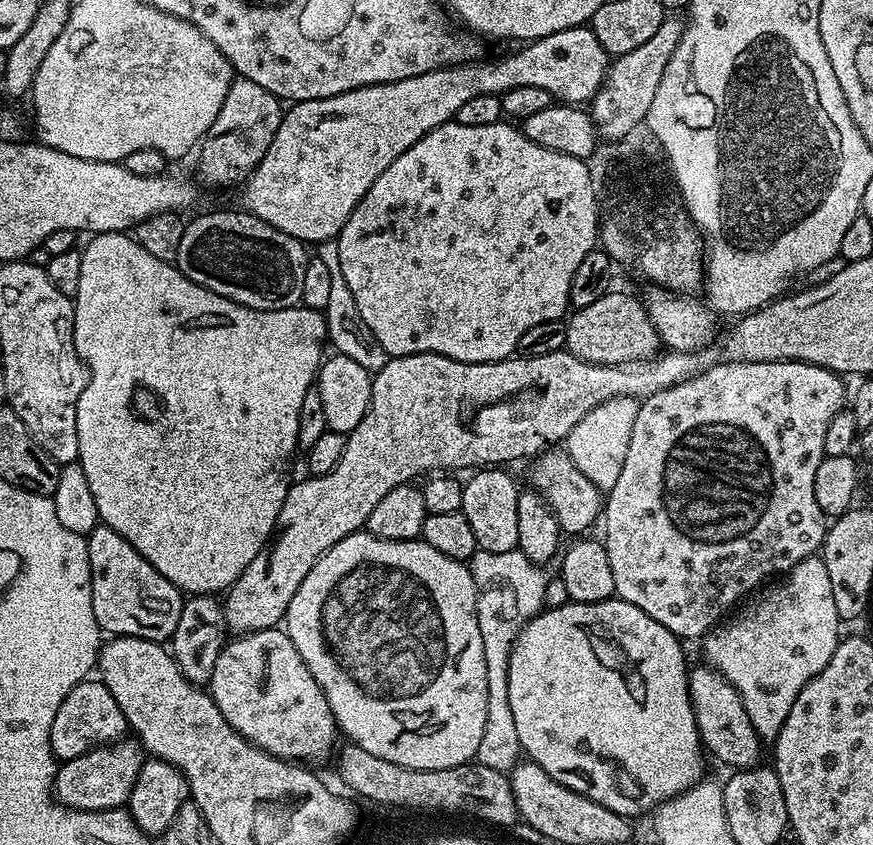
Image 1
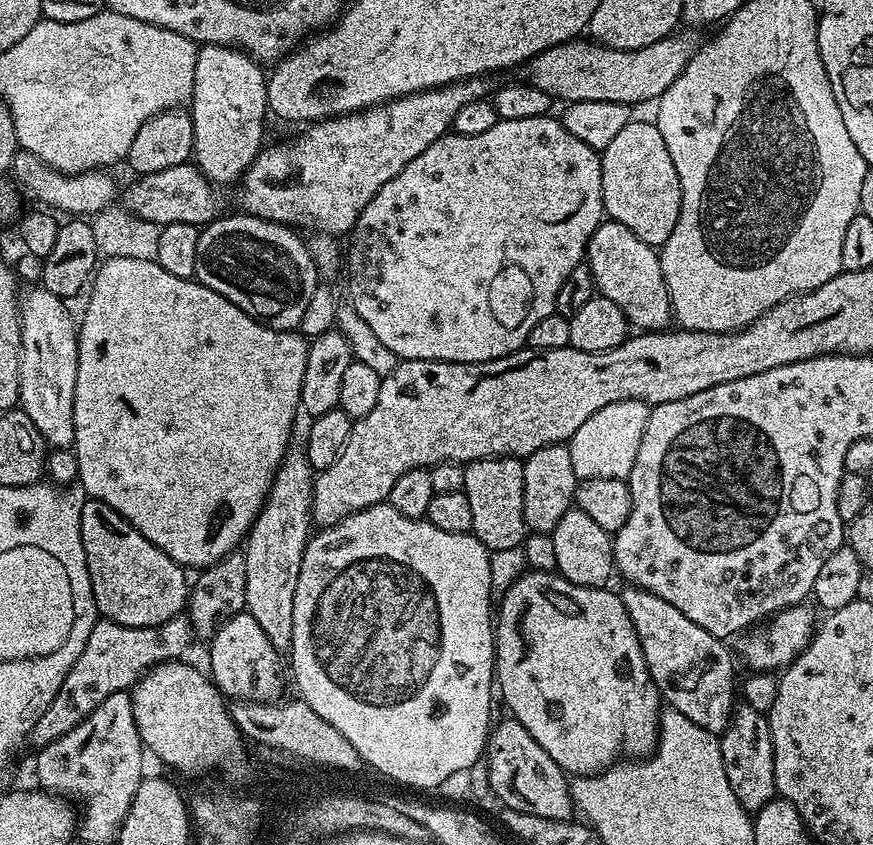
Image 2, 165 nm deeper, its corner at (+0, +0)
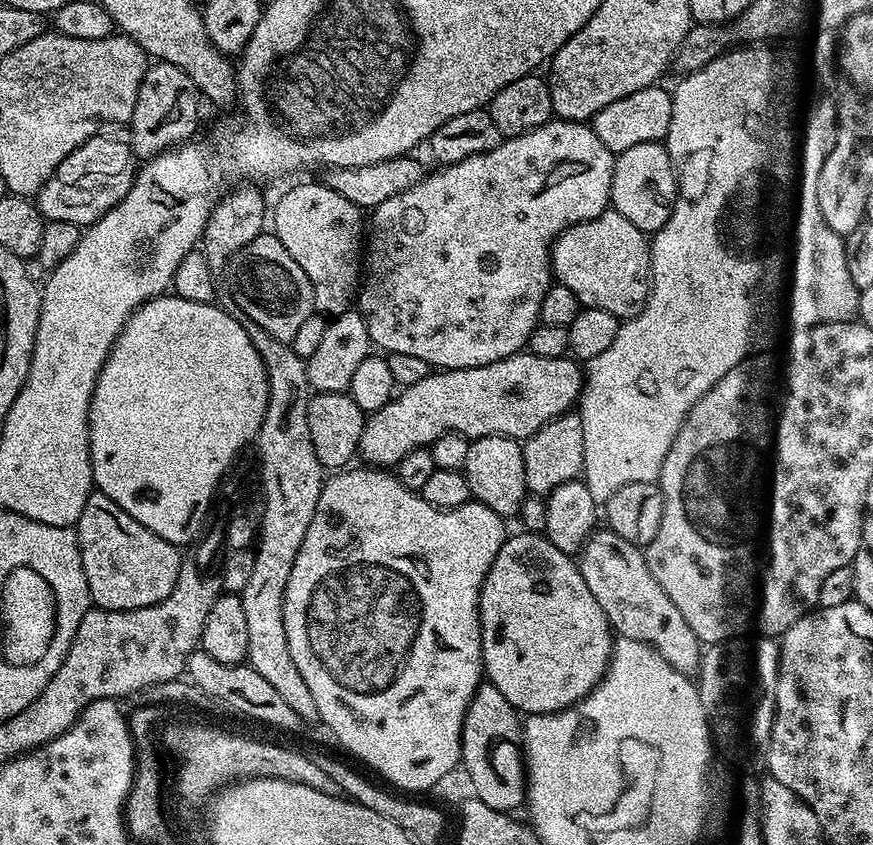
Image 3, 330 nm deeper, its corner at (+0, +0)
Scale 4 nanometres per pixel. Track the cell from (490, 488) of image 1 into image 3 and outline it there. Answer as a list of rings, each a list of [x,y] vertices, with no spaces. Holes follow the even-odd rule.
[[[483,436],[471,441],[462,471],[466,482],[470,482],[472,500],[490,506],[499,516],[515,517],[528,492],[523,453],[521,441],[511,440],[509,436]]]

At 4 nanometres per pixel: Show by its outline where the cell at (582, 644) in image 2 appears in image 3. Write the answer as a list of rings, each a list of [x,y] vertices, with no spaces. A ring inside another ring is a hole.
[[[523,530],[517,532],[517,536],[509,535],[498,550],[480,591],[480,641],[482,642],[482,654],[484,655],[482,672],[487,683],[498,686],[498,690],[502,690],[506,702],[514,705],[517,713],[563,712],[564,709],[579,704],[585,696],[592,693],[592,687],[604,678],[604,672],[608,669],[608,659],[612,656],[614,633],[612,627],[608,625],[608,619],[602,610],[602,606],[598,606],[594,594],[590,594],[590,586],[586,586],[586,582],[580,573],[579,563],[569,553],[558,550],[558,546],[550,543],[547,536],[539,532]]]

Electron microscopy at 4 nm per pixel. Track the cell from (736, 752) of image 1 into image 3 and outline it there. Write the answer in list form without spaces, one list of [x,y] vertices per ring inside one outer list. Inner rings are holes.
[[[597,530],[580,549],[578,563],[586,586],[590,586],[590,594],[594,594],[598,606],[602,606],[608,625],[617,637],[651,644],[670,666],[685,674],[699,669],[701,642],[694,630],[690,630],[686,618],[682,618],[678,606],[670,602],[666,590],[662,590],[654,574],[650,574],[650,566],[646,566],[646,558],[637,545],[618,538],[613,532]]]

